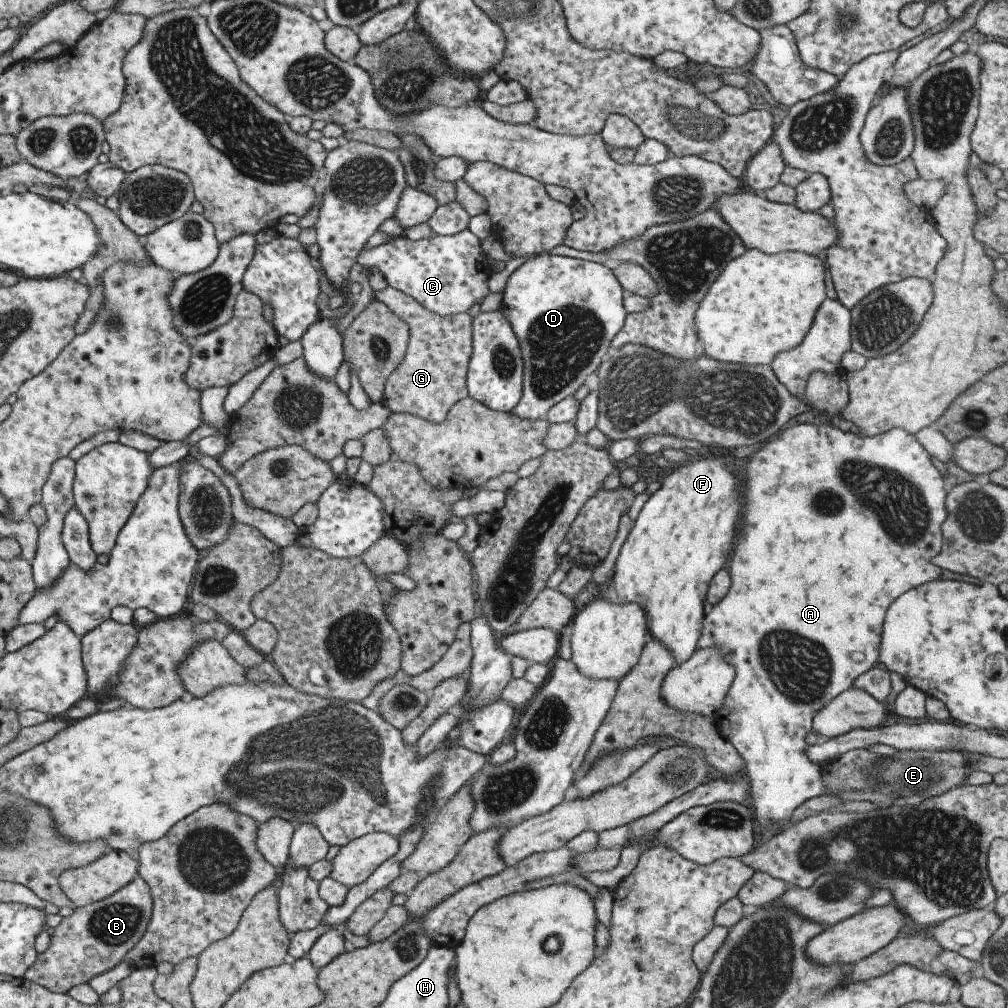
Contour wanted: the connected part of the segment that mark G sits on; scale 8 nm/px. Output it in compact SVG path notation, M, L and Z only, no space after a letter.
M385 286L385 288L375 292L374 298L387 306L394 315L397 315L408 326L408 345L403 360L387 377L381 403L391 413L409 413L420 416L432 423L443 422L451 406L468 396L466 366L472 351L472 318L466 312L444 317L434 315L411 297L390 286Z

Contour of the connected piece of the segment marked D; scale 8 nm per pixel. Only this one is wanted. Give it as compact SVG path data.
M541 253L534 257L528 257L519 267L517 267L511 274L509 274L505 285L503 286L500 302L500 313L507 319L511 330L514 332L517 339L520 355L522 360L523 374L522 374L522 395L519 398L519 402L514 406L512 410L513 414L519 416L519 418L532 421L535 419L543 419L545 413L560 400L565 397L573 396L574 392L583 384L588 374L597 370L598 366L606 359L607 354L610 352L610 344L612 338L618 333L618 330L624 323L626 317L626 311L623 309L621 300L620 284L617 282L612 269L608 269L601 263L592 261L586 261L583 259L574 259L571 257L561 255L551 255Z

